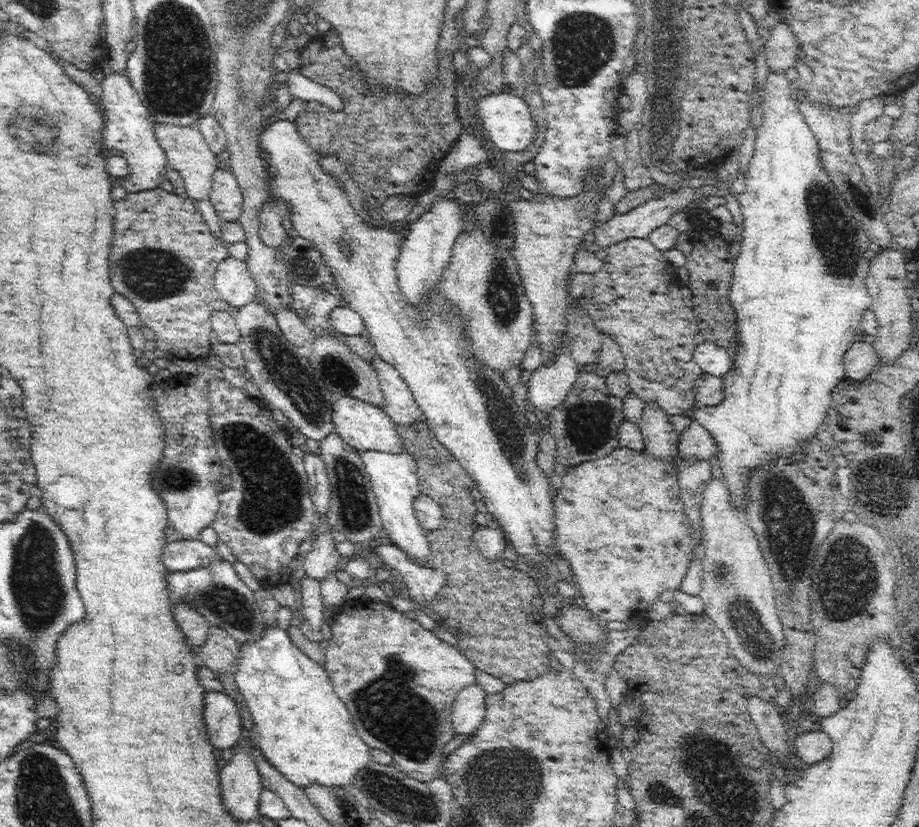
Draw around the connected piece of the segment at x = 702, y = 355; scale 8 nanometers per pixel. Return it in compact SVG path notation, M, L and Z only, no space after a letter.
M706 338L694 349L693 357L703 371L719 377L732 366L730 352L724 346Z

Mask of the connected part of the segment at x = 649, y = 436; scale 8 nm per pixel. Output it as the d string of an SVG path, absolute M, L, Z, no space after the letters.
M656 401L644 403L636 423L649 455L672 460L679 453L679 432L670 423L670 416Z

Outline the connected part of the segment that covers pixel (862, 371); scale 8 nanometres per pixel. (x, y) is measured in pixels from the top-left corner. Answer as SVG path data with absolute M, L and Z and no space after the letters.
M857 340L851 344L843 360L846 376L862 382L875 369L878 357L878 349L874 342Z

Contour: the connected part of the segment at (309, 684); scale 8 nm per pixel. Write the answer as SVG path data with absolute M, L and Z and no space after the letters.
M268 627L266 636L259 643L242 646L240 666L235 681L244 694L254 719L254 732L257 745L263 757L278 774L286 777L298 788L309 789L312 786L324 788L343 788L350 790L356 784L356 776L368 764L371 748L360 738L352 714L344 700L336 694L332 679L322 663L304 654L291 640L285 630Z

